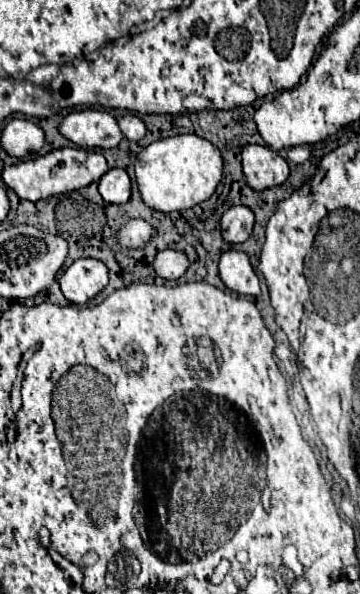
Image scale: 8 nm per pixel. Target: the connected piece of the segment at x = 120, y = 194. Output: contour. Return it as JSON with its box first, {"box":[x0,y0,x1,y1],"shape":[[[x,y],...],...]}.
{"box":[99,168,131,204],"shape":[[[111,168],[99,180],[99,194],[109,204],[125,204],[131,196],[131,180],[125,170]]]}

